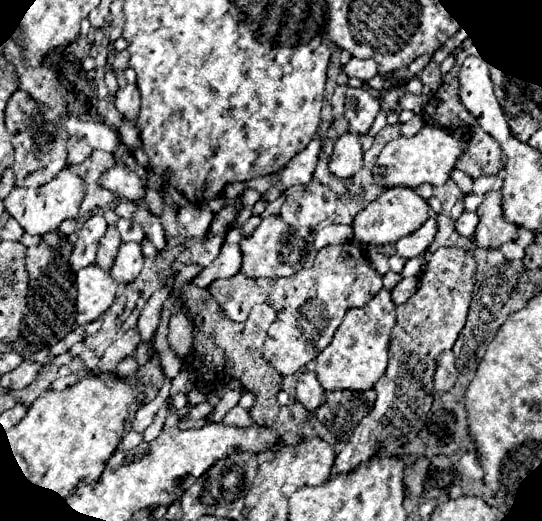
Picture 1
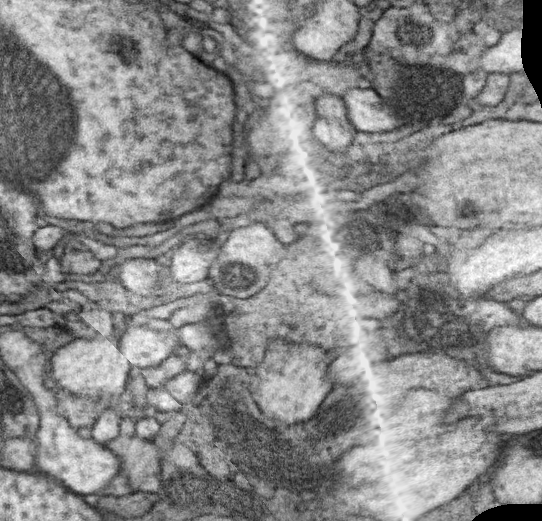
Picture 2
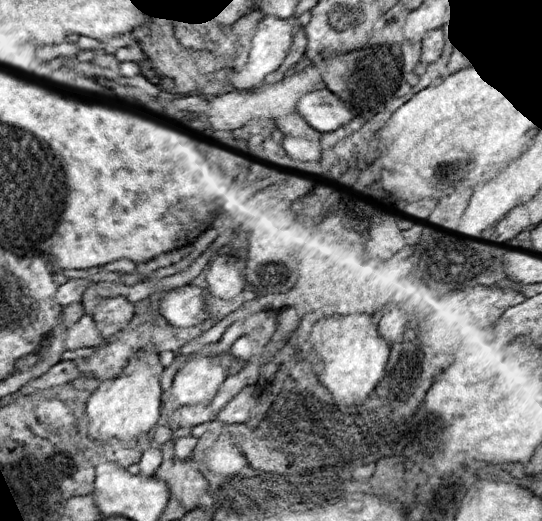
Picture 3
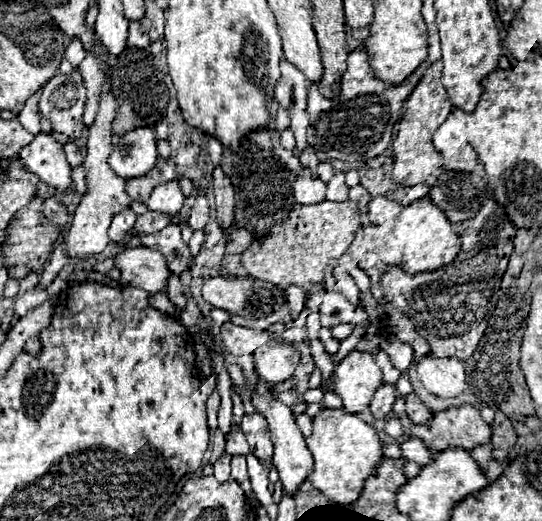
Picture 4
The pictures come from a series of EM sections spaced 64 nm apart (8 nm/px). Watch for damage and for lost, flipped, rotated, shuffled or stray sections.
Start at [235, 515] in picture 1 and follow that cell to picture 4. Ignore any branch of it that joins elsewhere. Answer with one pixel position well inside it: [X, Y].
[356, 127]

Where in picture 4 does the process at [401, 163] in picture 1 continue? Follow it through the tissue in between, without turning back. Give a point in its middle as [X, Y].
[344, 448]

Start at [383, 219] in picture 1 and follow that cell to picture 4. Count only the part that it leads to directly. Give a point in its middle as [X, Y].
[357, 379]

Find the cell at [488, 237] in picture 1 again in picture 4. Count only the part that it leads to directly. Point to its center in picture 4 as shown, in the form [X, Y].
[460, 428]

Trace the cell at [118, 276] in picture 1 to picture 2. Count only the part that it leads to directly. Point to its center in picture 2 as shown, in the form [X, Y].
[329, 133]

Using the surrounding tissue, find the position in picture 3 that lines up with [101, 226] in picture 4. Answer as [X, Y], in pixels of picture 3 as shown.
[238, 121]

